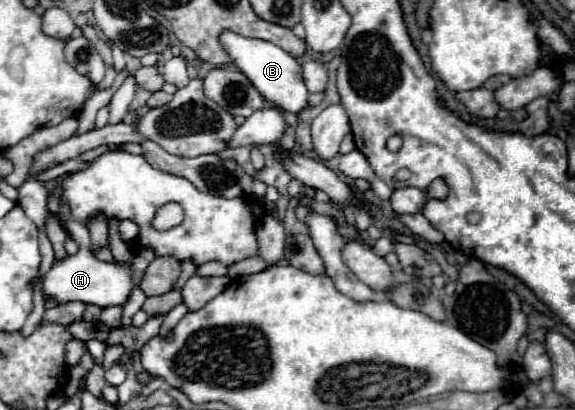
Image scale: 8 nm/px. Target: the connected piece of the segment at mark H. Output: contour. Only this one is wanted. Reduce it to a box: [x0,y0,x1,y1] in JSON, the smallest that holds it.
[42,201,136,307]

